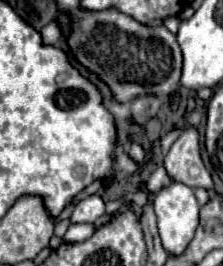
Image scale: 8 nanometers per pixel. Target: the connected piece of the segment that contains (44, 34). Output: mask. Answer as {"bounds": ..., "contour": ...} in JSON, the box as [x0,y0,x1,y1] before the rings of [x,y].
{"bounds":[41,22,61,46],"contour":[[[49,22],[49,24],[41,30],[41,38],[43,38],[43,44],[51,44],[51,46],[59,44],[59,40],[61,40],[61,30],[59,30],[57,22]]]}

